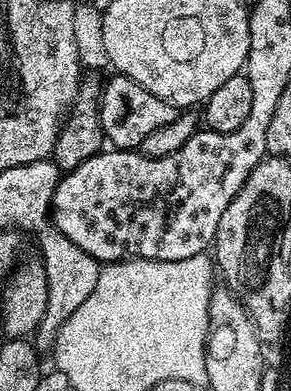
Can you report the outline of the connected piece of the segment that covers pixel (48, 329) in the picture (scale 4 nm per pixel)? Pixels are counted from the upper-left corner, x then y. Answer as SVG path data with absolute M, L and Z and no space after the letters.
M58 229L41 230L38 239L40 239L40 254L44 257L40 258L45 270L49 300L46 302L45 315L42 316L41 323L34 333L34 345L37 351L48 352L56 343L62 324L66 324L68 317L78 312L82 300L87 300L90 292L94 292L94 284L98 284L101 263L97 262L94 256L90 256L90 252L74 244L74 240L62 236L62 232Z

